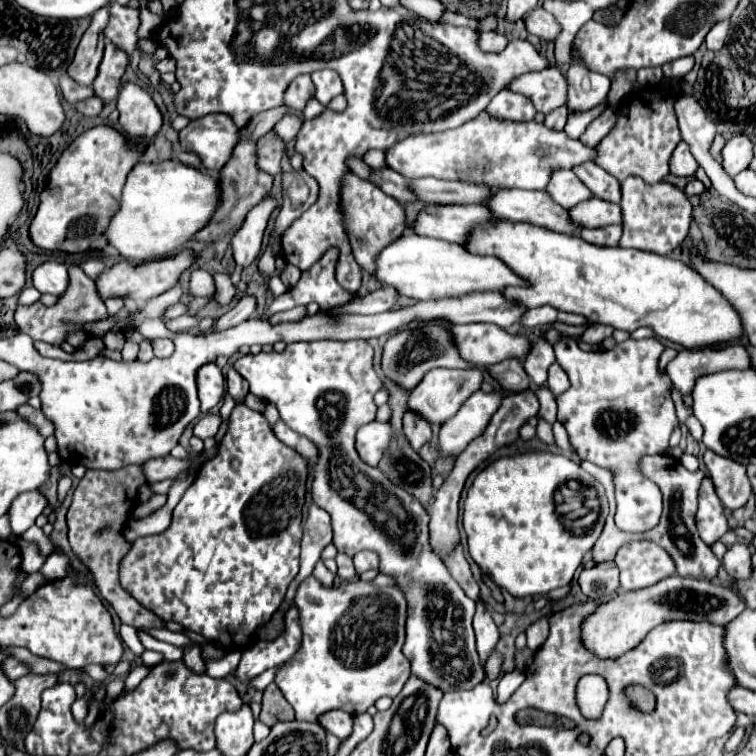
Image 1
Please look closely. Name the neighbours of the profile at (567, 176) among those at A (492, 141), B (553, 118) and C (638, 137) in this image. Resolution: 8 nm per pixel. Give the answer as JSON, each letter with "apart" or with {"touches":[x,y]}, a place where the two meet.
{"A":{"touches":[548,178]},"B":"apart","C":"apart"}

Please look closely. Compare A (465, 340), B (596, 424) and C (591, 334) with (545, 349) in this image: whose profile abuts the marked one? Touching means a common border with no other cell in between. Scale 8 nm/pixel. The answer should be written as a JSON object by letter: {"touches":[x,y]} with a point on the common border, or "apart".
{"A":{"touches":[528,352]},"B":{"touches":[554,353]},"C":"apart"}

